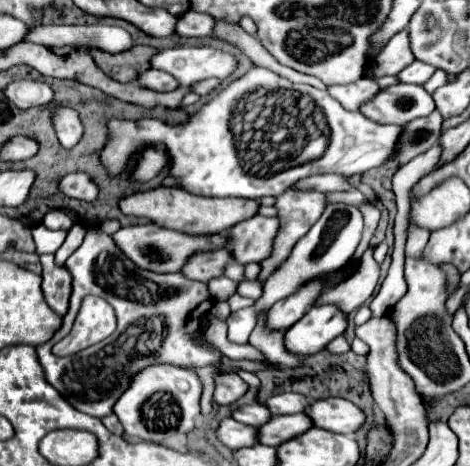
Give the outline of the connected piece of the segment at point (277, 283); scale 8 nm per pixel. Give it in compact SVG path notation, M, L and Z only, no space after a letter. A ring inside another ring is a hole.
M327 205L323 215L319 217L319 221L313 225L311 233L307 233L303 237L303 241L299 241L299 245L295 245L295 249L291 251L287 261L263 283L263 295L251 307L239 309L239 311L229 315L229 319L227 319L229 341L241 343L241 345L247 343L251 331L257 325L257 315L261 311L271 307L275 301L293 295L299 289L299 285L305 283L307 279L311 279L319 273L327 273L327 271L335 271L335 269L345 267L349 263L355 247L361 241L361 231L363 231L363 217L361 217L357 207L353 207L353 205Z

